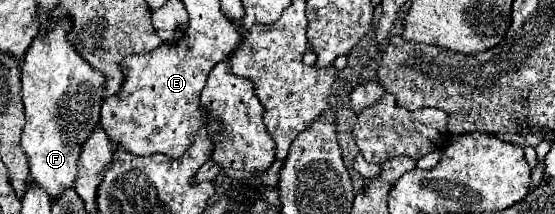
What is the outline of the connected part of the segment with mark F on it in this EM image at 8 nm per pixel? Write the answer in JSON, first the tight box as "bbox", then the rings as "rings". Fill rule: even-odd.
{"bbox":[21,20,105,198],"rings":[[[63,20],[53,26],[45,38],[33,38],[25,52],[21,82],[23,106],[27,124],[21,136],[21,148],[29,156],[31,180],[47,190],[51,198],[59,196],[63,188],[73,186],[77,178],[77,156],[85,136],[99,122],[101,92],[105,78],[93,72],[67,40],[69,22]]]}

